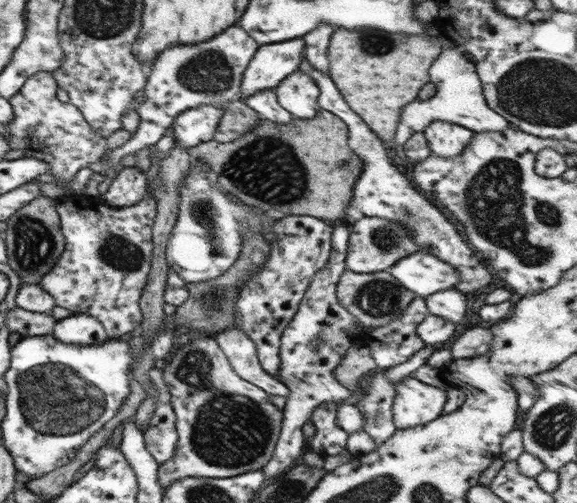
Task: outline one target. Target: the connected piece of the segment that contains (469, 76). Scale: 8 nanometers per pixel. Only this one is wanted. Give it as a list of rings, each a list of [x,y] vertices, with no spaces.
[[[454,46],[442,50],[432,63],[433,65],[429,67],[429,81],[435,85],[435,93],[429,99],[429,103],[411,101],[403,107],[399,125],[395,130],[395,143],[402,145],[411,137],[411,134],[422,132],[433,121],[455,123],[474,133],[503,131],[510,126],[506,119],[503,119],[486,104],[480,79],[474,70],[474,63],[464,58],[462,49]]]

